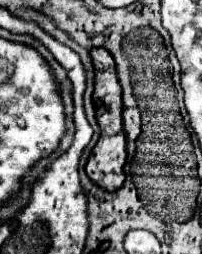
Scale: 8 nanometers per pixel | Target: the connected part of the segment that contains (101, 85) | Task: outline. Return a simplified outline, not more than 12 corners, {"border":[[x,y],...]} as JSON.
{"border":[[93,48],[101,138],[85,170],[99,188],[125,182],[127,136],[115,60]]}

